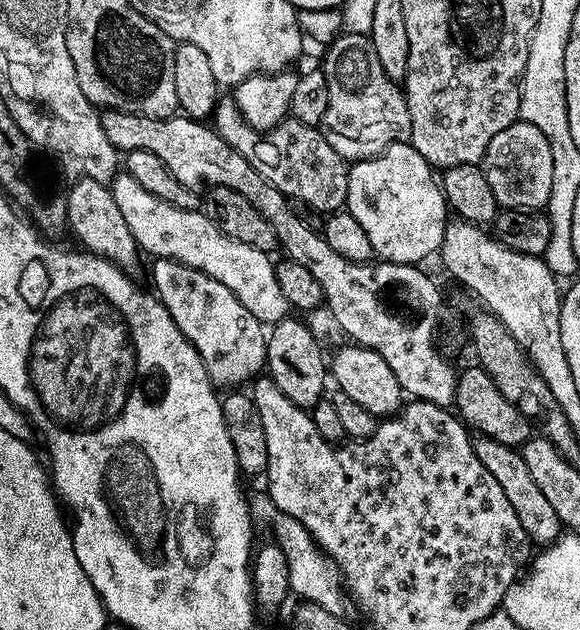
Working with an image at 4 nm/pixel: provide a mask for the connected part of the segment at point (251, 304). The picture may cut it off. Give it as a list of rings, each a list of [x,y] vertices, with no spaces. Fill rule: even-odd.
[[[123,170],[117,172],[110,185],[114,194],[114,202],[118,202],[118,210],[126,218],[126,226],[130,226],[130,234],[134,234],[137,249],[149,252],[149,257],[161,260],[176,260],[180,264],[190,266],[194,270],[202,270],[210,278],[222,282],[254,318],[258,318],[261,324],[271,326],[289,315],[290,306],[286,302],[286,294],[278,287],[276,278],[276,264],[273,257],[262,250],[254,250],[254,246],[246,246],[246,242],[234,242],[234,238],[224,236],[210,218],[206,218],[203,211],[191,212],[182,210],[178,206],[170,206],[170,202],[162,202],[162,198],[154,198],[149,194],[135,178]]]

